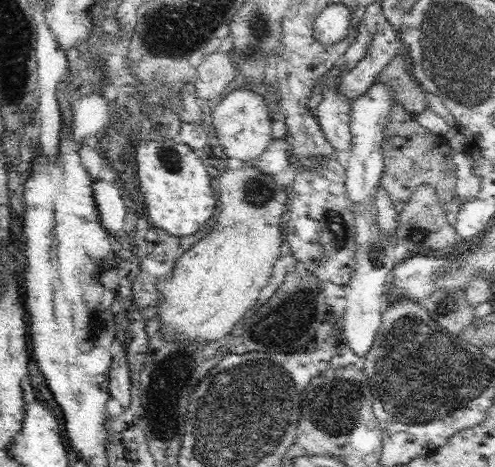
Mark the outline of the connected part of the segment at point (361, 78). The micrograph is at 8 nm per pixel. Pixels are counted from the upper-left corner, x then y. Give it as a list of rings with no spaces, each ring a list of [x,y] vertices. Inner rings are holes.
[[[382,22],[372,37],[366,56],[356,64],[354,70],[342,76],[340,94],[352,100],[362,96],[377,81],[380,71],[401,52],[404,52],[404,48],[397,32],[389,22]]]

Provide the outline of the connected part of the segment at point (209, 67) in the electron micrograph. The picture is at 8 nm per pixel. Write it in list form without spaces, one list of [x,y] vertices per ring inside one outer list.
[[[213,52],[200,63],[196,70],[194,95],[196,98],[202,96],[204,100],[210,100],[222,94],[234,79],[232,53]]]

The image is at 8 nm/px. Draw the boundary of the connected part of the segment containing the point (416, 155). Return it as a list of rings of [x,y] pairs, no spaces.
[[[394,102],[389,110],[381,153],[384,159],[384,172],[379,184],[385,188],[397,214],[402,212],[404,204],[420,185],[433,186],[441,205],[454,198],[457,171],[456,164],[452,161],[454,150],[443,136],[432,134],[424,128],[417,121],[413,111],[400,102]]]

